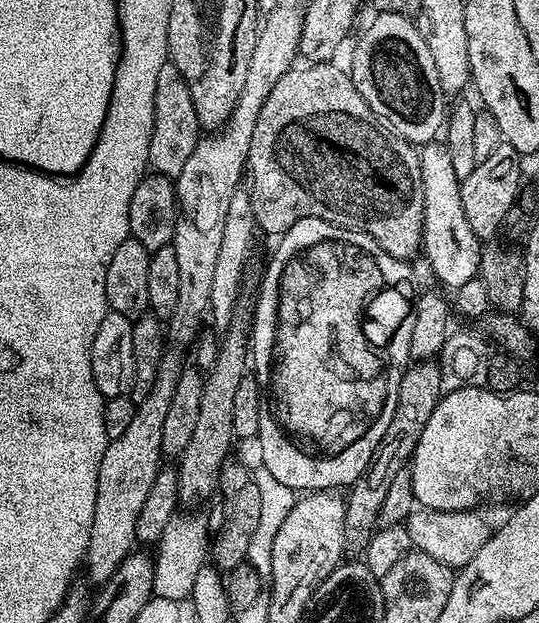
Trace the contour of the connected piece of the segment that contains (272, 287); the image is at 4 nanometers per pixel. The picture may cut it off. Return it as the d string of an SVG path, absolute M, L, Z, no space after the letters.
M301 219L297 223L293 223L293 227L289 227L287 233L282 234L278 238L279 246L275 249L275 254L271 257L271 262L267 265L267 270L263 273L263 282L259 285L259 298L253 301L253 324L251 326L251 335L249 338L249 353L253 358L253 375L259 380L259 392L263 394L263 410L259 416L259 435L257 444L259 444L259 453L263 456L261 465L268 469L269 475L277 479L278 482L285 484L294 491L335 491L342 487L350 487L355 484L360 475L370 465L371 460L375 458L375 452L379 449L381 439L385 435L385 431L389 428L389 419L393 419L393 411L397 411L397 387L401 387L401 379L403 372L406 371L409 362L412 360L409 351L409 338L413 335L413 319L415 318L415 299L417 296L417 288L411 282L411 265L406 261L398 261L393 259L393 255L389 255L385 251L381 251L381 247L377 247L377 243L369 234L358 233L352 229L343 229L340 225L334 225L328 221L321 219Z

